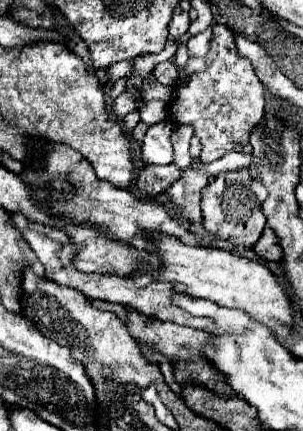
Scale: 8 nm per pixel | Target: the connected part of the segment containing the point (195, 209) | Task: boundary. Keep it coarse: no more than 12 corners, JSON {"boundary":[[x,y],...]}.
{"boundary":[[188,167],[168,187],[178,215],[202,221],[200,189],[208,183],[202,169]]}

